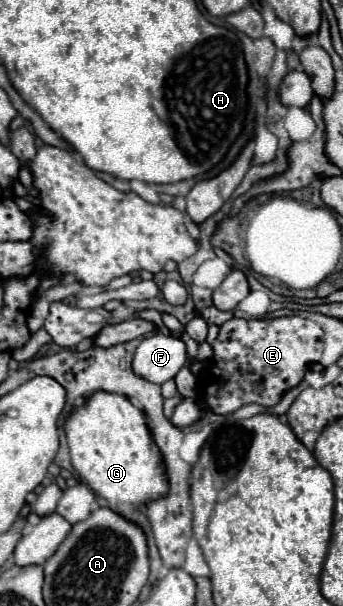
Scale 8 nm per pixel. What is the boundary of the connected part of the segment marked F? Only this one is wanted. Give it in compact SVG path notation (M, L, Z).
M155 333L153 337L141 339L133 355L135 375L157 385L173 379L185 363L187 363L185 343L163 333Z

